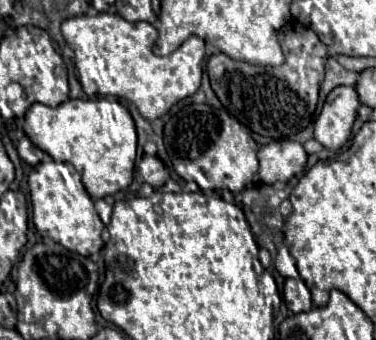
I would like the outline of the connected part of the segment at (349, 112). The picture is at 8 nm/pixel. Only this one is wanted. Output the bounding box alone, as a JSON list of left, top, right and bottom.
[314,87,360,149]

